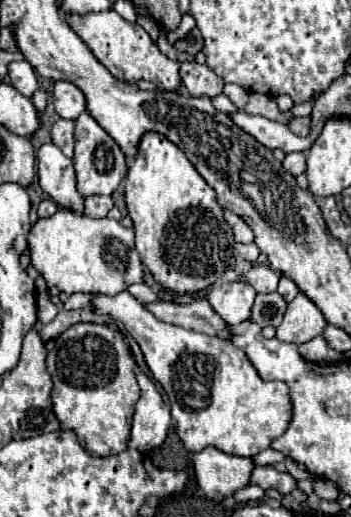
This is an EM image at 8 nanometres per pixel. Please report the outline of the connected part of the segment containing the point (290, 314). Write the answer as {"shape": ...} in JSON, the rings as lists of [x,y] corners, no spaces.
{"shape":[[[299,293],[285,311],[281,325],[277,327],[277,339],[285,343],[303,345],[315,337],[319,337],[327,327],[323,313],[315,307],[315,303]]]}

